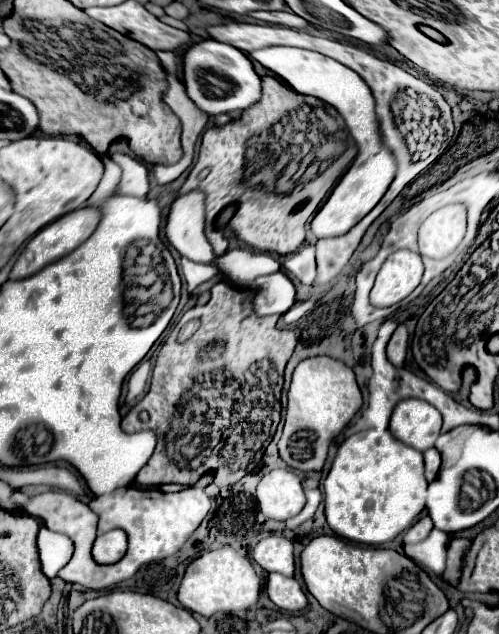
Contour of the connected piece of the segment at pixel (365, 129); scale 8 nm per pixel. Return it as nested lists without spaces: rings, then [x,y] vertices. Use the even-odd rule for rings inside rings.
[[[264,47],[254,53],[250,53],[252,59],[256,59],[260,65],[270,69],[274,75],[278,75],[282,81],[286,81],[296,93],[318,97],[332,107],[340,111],[340,115],[346,121],[346,127],[350,135],[354,137],[358,145],[358,155],[348,167],[348,171],[342,175],[338,185],[332,189],[328,201],[322,205],[322,209],[314,215],[310,229],[312,233],[320,237],[338,237],[346,233],[352,225],[356,225],[386,193],[388,185],[394,179],[396,163],[390,151],[380,143],[380,135],[376,129],[376,113],[374,113],[374,99],[368,91],[368,85],[348,67],[342,63],[328,59],[326,55],[312,53],[308,49],[296,49],[296,47]]]

